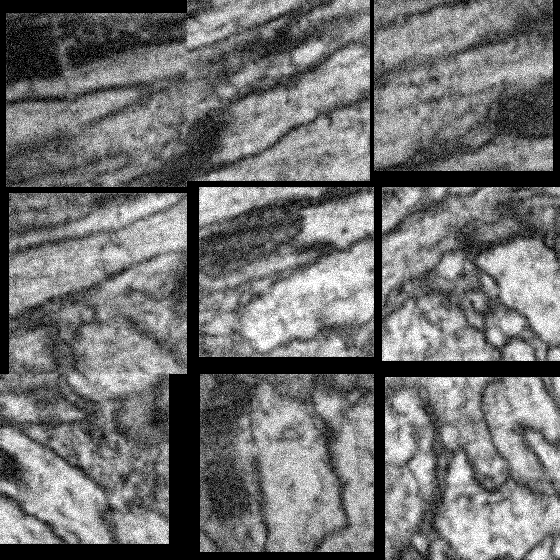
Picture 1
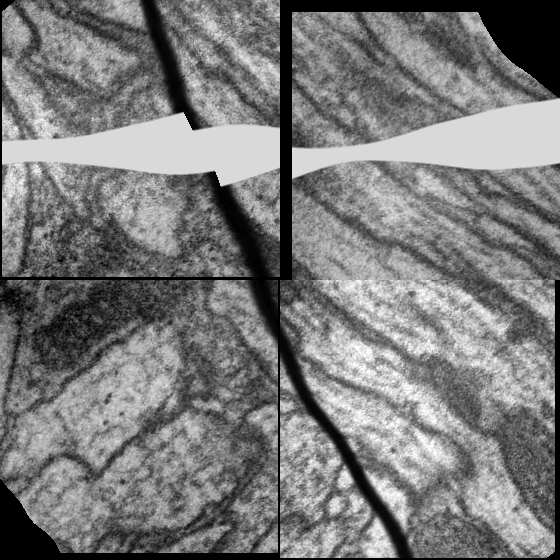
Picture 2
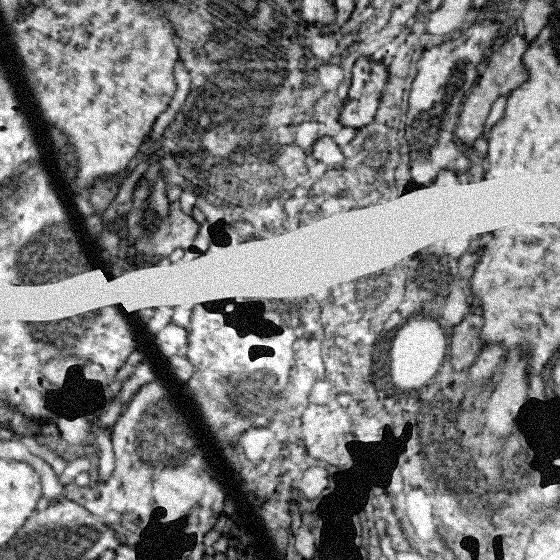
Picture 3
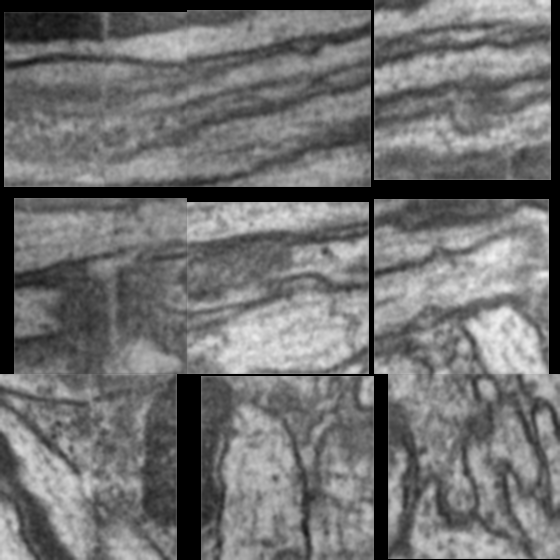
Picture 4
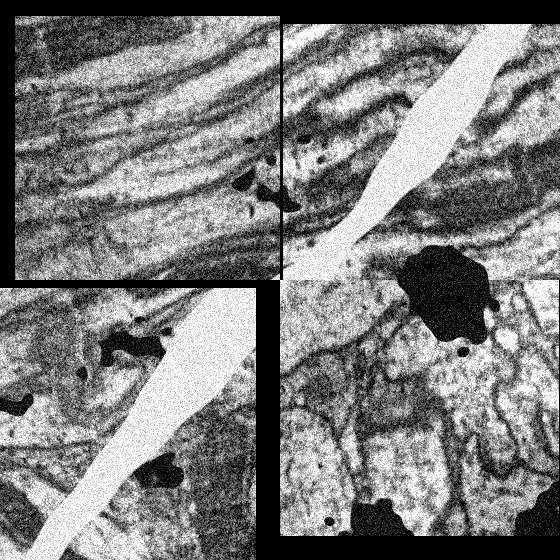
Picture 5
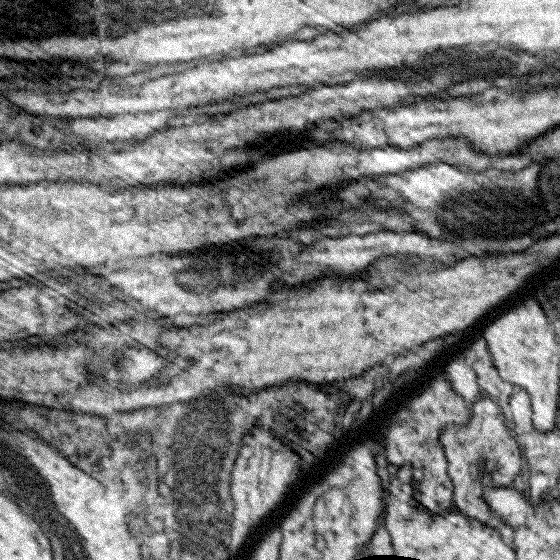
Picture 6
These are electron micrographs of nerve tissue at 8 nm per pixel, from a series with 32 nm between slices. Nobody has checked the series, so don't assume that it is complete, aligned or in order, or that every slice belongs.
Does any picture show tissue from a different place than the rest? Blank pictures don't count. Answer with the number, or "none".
3

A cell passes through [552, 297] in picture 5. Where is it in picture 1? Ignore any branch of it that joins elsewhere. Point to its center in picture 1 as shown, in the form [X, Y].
[529, 275]

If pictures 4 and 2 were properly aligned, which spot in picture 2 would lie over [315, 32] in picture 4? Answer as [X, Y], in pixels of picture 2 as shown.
[508, 182]

